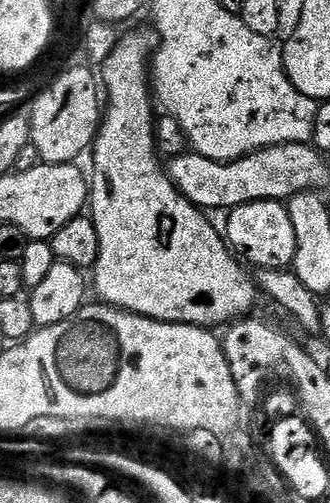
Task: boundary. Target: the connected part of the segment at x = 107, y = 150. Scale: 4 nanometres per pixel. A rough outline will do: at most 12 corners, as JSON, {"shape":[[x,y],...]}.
{"shape":[[150,34],[99,69],[91,285],[225,327],[259,288],[158,154]]}

